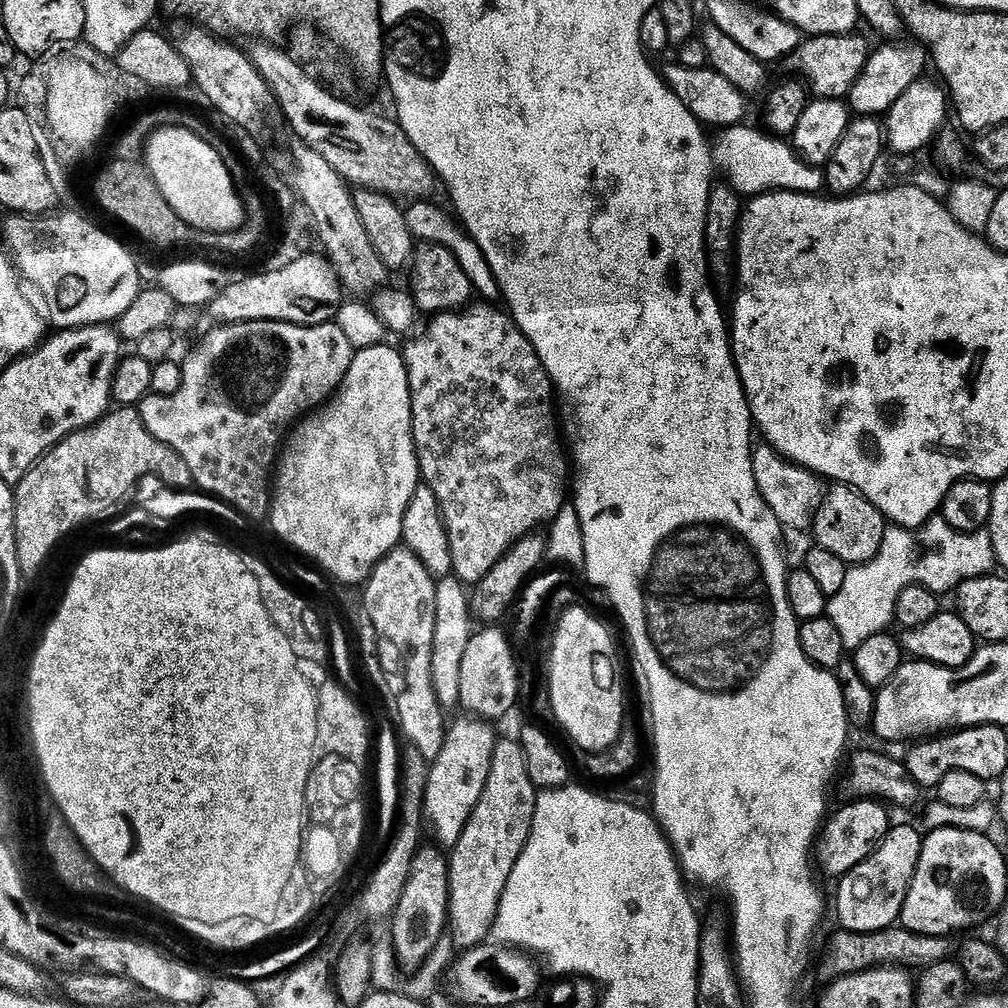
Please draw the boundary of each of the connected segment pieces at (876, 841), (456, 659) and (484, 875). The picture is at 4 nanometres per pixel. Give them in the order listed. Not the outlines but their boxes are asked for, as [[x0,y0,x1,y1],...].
[[814,798,890,878],[430,574,474,710],[448,739,538,950]]

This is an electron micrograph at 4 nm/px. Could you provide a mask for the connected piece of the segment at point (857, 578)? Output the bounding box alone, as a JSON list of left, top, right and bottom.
[826,514,997,650]

